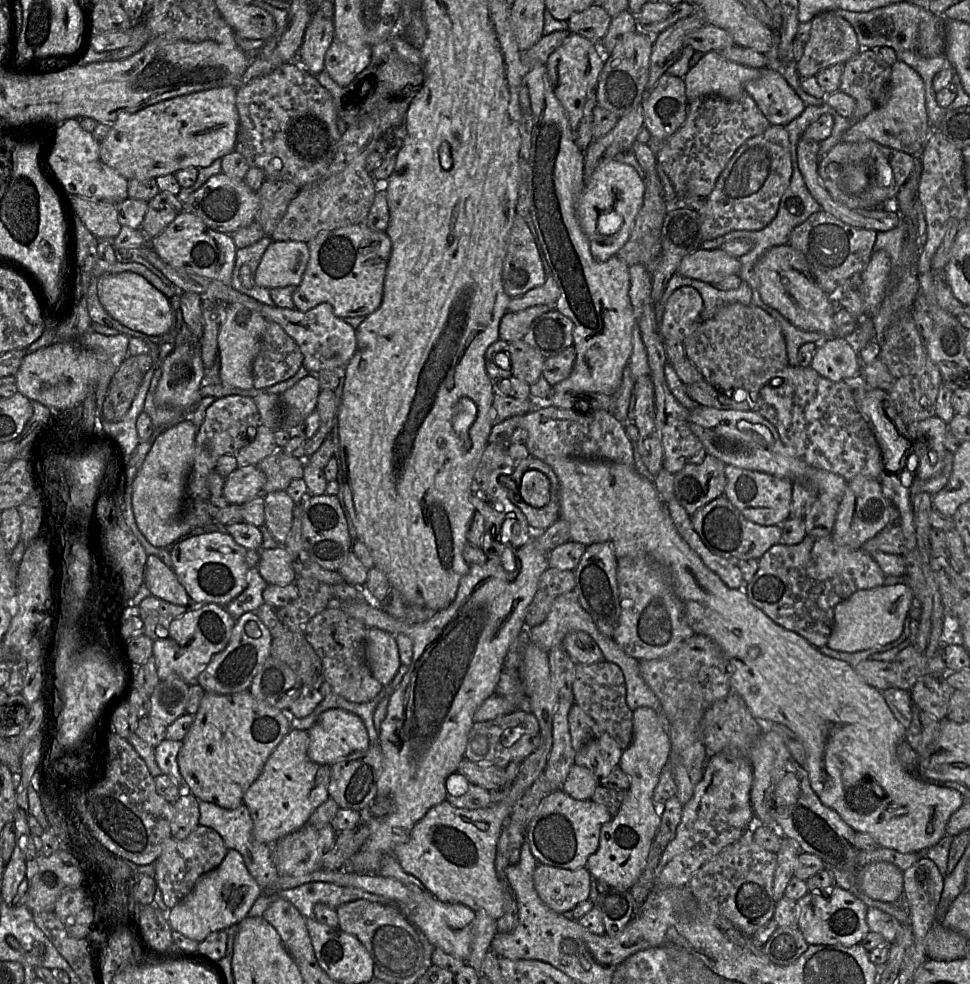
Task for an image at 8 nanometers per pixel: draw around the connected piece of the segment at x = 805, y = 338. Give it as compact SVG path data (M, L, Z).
M752 292L751 304L766 310L780 324L786 342L788 363L791 366L798 366L797 353L803 344L813 342L819 345L827 339L822 332L805 331L791 324L778 311L768 307L759 292Z

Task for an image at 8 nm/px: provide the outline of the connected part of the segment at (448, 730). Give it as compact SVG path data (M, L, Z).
M533 537L525 545L515 550L517 569L514 573L510 573L504 569L500 561L500 558L487 559L486 563L482 565L470 564L468 573L465 576L463 576L459 582L458 590L454 601L445 609L437 611L436 614L433 617L431 617L428 621L416 625L410 625L391 617L380 608L381 602L375 599L371 599L371 597L367 595L367 593L366 599L368 599L368 601L342 601L340 603L341 610L343 610L346 614L353 617L354 619L363 623L367 628L378 628L387 631L392 635L403 633L408 635L413 641L413 658L411 664L409 665L409 669L403 677L402 681L399 683L397 688L389 697L387 713L383 722L381 723L380 733L378 735L379 747L382 752L383 761L382 773L377 782L377 794L374 800L365 809L359 811L361 815L361 821L367 824L367 826L370 829L370 834L369 837L362 844L360 849L347 861L345 871L352 871L358 874L376 874L376 872L381 867L381 861L387 855L394 855L394 849L397 845L404 844L409 841L412 829L415 826L415 824L421 818L423 818L424 815L432 807L446 800L446 782L452 774L457 772L459 764L465 758L465 750L468 742L469 733L474 724L473 716L480 707L480 705L488 697L495 694L496 685L500 678L500 673L502 670L502 665L505 656L507 655L509 649L513 645L516 645L516 640L518 640L518 637L521 634L521 632L526 629L526 609L531 603L536 593L540 576L549 567L547 557L549 553L544 553L538 550L534 545L534 539L535 537Z

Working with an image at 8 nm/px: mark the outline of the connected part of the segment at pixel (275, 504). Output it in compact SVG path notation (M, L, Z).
M283 490L263 495L265 501L265 526L279 546L284 546L292 526L296 503Z

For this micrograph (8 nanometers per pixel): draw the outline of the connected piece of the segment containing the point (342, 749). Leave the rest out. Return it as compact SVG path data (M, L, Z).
M340 708L322 712L307 733L307 755L318 764L332 765L353 752L364 751L370 746L362 719Z

